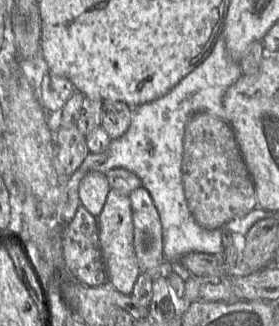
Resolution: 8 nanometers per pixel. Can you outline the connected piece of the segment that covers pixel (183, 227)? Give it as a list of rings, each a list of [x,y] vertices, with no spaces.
[[[223,30],[215,39],[206,58],[190,73],[184,76],[162,97],[132,107],[132,120],[127,132],[111,141],[109,147],[100,153],[89,153],[77,171],[62,187],[61,217],[59,224],[68,224],[80,204],[79,184],[90,172],[106,173],[114,168],[125,168],[135,173],[150,193],[160,215],[163,229],[163,253],[172,269],[184,280],[192,274],[180,264],[179,259],[189,252],[203,252],[221,255],[222,229],[205,229],[192,216],[184,192],[182,160],[185,128],[190,118],[198,112],[206,112],[226,120],[223,96],[227,89],[242,76],[239,61],[231,58]]]

